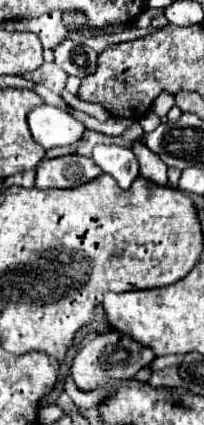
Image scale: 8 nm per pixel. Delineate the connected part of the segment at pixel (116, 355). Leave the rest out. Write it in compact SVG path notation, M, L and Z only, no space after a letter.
M107 331L107 333L95 335L95 339L91 339L75 355L73 365L71 365L71 377L73 377L75 385L77 385L77 389L91 391L91 389L97 389L97 387L105 387L107 383L125 381L125 379L133 377L153 357L155 355L153 355L153 351L149 351L149 347L143 347L143 345L131 341L129 335L123 335L119 331Z

